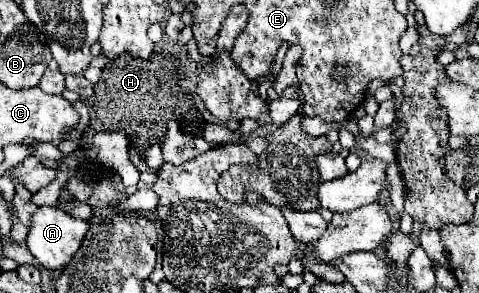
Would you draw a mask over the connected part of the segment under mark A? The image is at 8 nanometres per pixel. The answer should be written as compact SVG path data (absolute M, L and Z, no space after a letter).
M42 205L38 207L36 213L32 213L32 227L26 235L26 245L30 253L38 259L38 263L50 271L58 271L68 265L72 255L78 251L80 241L84 239L88 231L88 223L82 219L74 219L68 213L60 211L58 207L52 205Z

